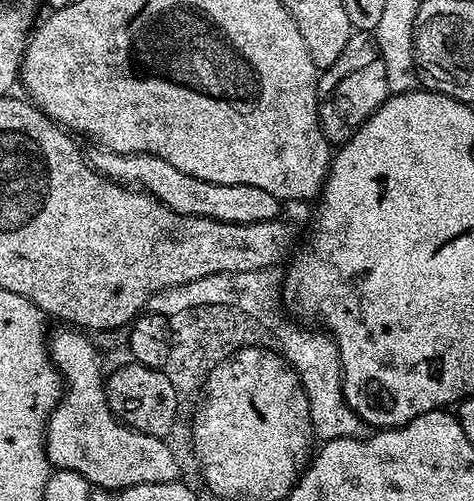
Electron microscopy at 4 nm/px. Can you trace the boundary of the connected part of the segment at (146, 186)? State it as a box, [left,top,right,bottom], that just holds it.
[89,148,281,226]

